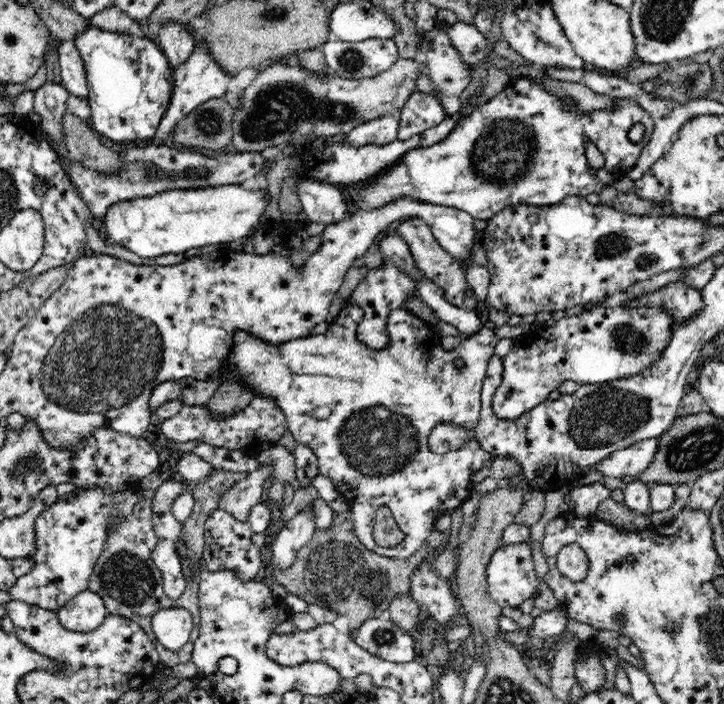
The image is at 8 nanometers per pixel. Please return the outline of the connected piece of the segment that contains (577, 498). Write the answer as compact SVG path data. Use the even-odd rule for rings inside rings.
M597 481L587 485L580 484L575 489L570 489L570 500L565 505L579 517L593 516L606 498L610 498L611 490L603 481Z

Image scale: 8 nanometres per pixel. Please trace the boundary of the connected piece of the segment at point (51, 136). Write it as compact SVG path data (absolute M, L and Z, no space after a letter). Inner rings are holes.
M46 80L45 85L34 90L32 111L42 117L41 129L45 132L47 139L54 142L53 149L69 159L62 140L62 116L66 113L68 96L70 93L62 84L54 84Z

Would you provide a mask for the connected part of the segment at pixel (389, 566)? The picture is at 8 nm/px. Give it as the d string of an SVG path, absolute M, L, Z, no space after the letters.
M350 509L334 513L332 526L326 530L316 529L312 538L304 544L290 568L280 570L270 564L265 571L265 578L271 577L285 586L286 590L298 595L307 604L332 609L349 620L349 635L366 620L378 618L388 608L389 602L403 593L409 592L409 576L414 568L429 561L435 554L448 544L445 533L434 530L426 543L414 556L402 560L380 556L357 543L353 531Z

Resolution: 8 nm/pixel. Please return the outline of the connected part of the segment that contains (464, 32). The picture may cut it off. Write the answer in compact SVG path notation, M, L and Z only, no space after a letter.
M458 20L446 28L446 33L467 64L477 66L487 57L488 39L474 25Z

